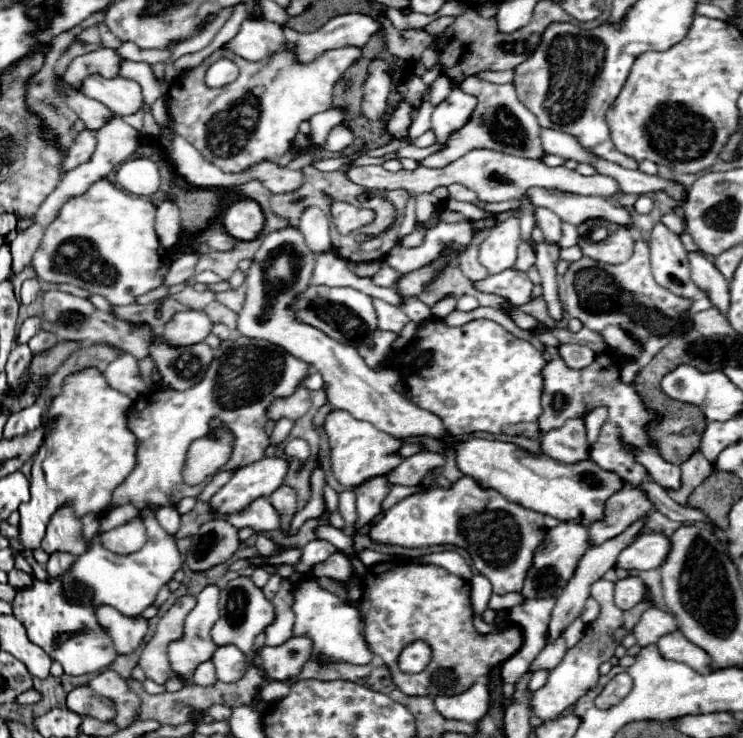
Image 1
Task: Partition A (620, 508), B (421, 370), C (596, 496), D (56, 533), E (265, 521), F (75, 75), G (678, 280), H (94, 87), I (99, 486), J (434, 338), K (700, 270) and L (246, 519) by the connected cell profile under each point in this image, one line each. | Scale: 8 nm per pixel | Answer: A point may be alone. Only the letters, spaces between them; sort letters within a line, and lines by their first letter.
A
B J
C
D
E L
F
G
H
I
K

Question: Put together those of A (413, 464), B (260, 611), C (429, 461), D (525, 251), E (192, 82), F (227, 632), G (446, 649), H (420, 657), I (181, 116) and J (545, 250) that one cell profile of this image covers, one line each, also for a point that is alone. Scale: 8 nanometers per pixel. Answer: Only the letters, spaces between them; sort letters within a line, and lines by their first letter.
A C
B F
D
E I
G
H
J

